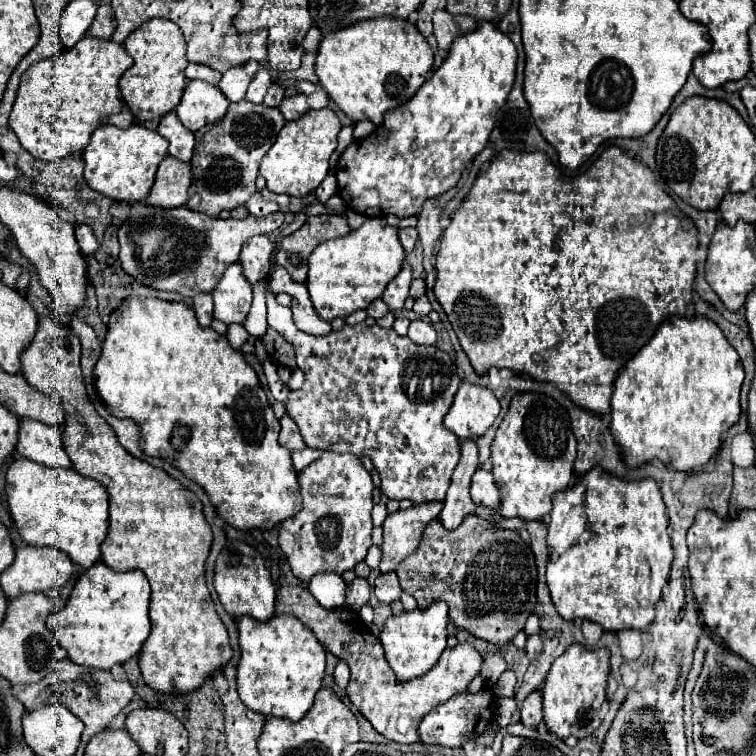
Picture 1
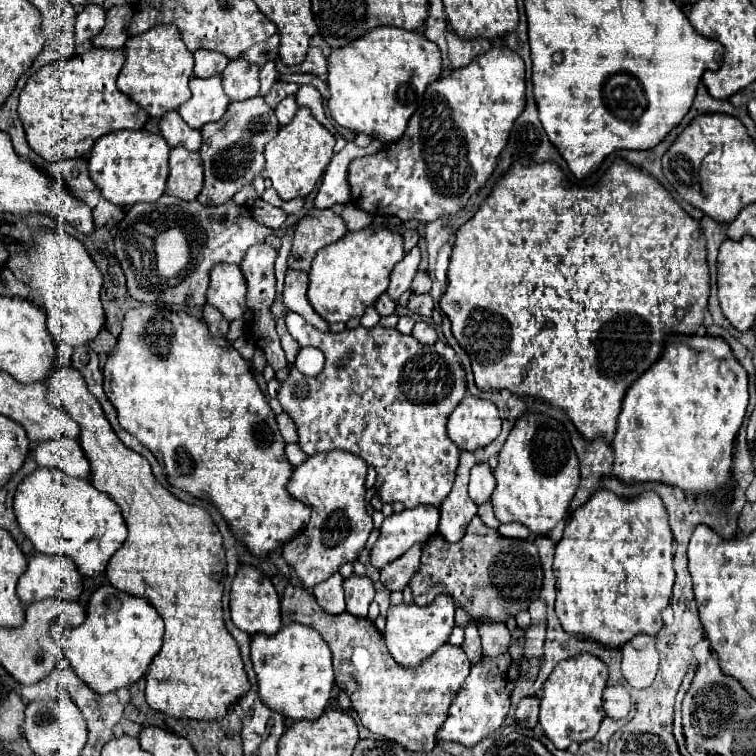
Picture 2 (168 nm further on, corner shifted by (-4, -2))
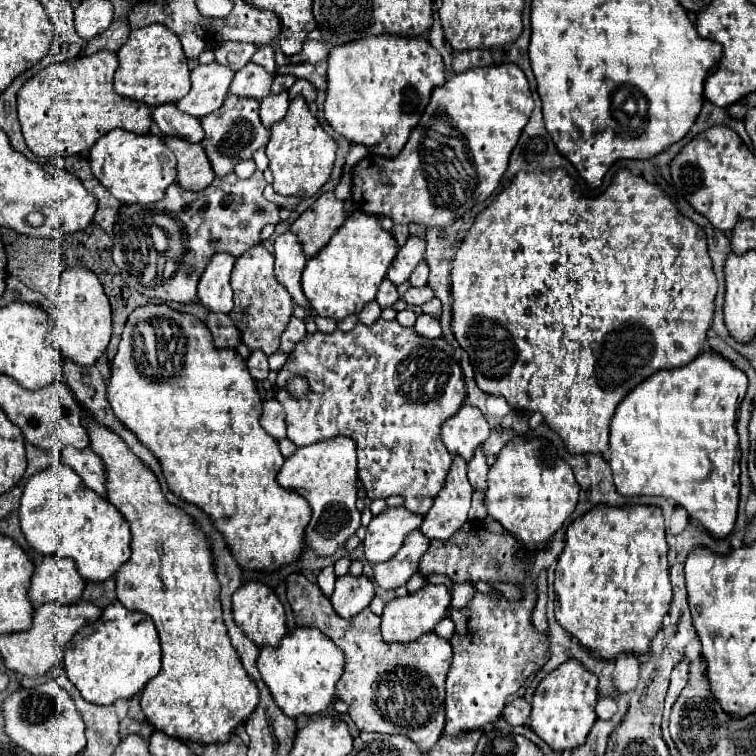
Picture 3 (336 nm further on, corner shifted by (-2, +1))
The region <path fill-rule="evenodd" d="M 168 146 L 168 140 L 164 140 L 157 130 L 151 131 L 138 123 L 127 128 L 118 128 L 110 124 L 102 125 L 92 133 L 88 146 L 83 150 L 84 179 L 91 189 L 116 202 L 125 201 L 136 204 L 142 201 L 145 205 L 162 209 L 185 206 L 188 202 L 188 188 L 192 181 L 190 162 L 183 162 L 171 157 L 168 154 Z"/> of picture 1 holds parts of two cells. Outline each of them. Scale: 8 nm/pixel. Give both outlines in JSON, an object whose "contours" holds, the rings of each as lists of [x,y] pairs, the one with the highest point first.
{"contours":[[[[138,123],[127,128],[102,125],[92,133],[88,146],[83,150],[84,179],[91,189],[113,201],[144,202],[154,185],[161,161],[168,155],[168,146],[168,140],[164,140],[157,130],[151,131]]],[[[168,154],[157,169],[154,185],[144,203],[162,209],[185,206],[191,181],[190,162],[180,161]]]]}

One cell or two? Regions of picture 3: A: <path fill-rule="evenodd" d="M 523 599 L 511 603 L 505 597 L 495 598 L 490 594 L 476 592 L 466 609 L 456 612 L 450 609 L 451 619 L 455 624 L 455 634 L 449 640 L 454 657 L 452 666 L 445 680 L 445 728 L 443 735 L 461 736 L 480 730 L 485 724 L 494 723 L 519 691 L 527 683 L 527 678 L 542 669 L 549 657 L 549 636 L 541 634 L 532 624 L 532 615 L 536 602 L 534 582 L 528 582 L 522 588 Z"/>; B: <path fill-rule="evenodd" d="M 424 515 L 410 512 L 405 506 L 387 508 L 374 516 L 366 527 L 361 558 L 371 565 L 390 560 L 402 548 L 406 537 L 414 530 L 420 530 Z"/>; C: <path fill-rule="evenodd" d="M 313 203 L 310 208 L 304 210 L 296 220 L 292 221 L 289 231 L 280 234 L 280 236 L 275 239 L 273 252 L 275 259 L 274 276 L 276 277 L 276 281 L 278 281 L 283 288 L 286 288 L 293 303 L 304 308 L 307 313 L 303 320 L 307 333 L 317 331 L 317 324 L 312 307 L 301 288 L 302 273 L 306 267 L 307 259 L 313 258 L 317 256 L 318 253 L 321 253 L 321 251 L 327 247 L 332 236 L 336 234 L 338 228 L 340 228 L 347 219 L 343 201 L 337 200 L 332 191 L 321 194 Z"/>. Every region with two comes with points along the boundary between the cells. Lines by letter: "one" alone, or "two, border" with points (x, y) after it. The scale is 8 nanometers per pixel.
A: one
B: one
C: two, border (289, 231), (297, 238), (301, 252), (306, 259)

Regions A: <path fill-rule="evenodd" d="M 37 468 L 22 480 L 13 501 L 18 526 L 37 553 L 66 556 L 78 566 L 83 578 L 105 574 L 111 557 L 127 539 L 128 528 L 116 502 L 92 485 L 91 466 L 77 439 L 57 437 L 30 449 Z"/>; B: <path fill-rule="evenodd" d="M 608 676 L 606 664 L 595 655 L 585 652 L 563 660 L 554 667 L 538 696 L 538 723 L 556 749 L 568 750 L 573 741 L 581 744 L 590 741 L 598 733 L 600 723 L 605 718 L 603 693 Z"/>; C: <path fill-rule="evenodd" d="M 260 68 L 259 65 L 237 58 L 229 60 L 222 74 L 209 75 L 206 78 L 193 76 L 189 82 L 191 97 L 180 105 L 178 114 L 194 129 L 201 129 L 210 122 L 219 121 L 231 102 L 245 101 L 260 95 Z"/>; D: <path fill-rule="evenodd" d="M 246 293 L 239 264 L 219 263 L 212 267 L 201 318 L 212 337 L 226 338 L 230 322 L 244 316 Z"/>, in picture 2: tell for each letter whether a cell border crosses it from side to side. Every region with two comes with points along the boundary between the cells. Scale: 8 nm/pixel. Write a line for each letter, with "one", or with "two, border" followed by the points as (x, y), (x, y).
A: two, border (37, 468), (54, 467), (72, 476), (90, 478)
B: one
C: two, border (222, 74), (222, 88), (230, 102)
D: two, border (206, 304), (214, 306), (229, 322)

